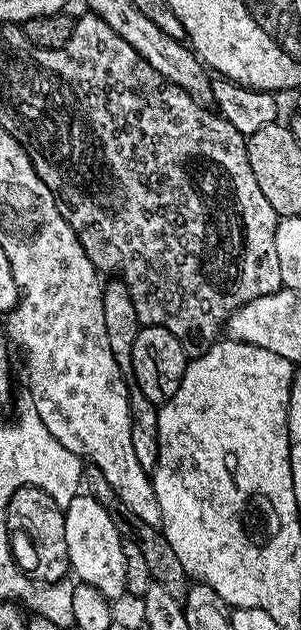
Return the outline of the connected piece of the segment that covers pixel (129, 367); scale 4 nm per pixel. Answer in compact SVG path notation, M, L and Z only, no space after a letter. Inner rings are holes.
M121 281L106 284L103 287L103 308L105 309L105 333L109 333L109 345L113 349L113 357L117 357L117 365L125 377L127 392L131 394L131 436L133 437L133 453L137 453L137 461L147 472L155 470L155 462L159 456L159 412L156 404L149 402L141 394L141 385L137 385L137 373L133 373L133 341L137 341L137 333L141 326L137 317L137 309L133 309L133 297L129 297L127 286Z

